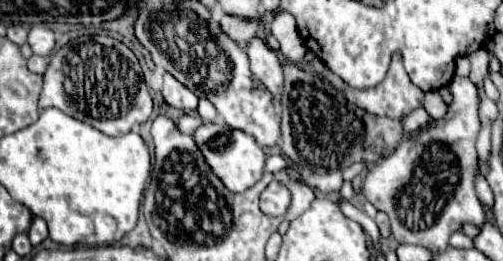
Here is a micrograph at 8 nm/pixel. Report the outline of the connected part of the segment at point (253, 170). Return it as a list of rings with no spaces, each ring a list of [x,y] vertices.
[[[204,123],[202,127],[198,127],[194,131],[192,137],[194,137],[198,149],[202,151],[206,163],[214,171],[214,175],[232,193],[242,193],[244,189],[252,187],[262,177],[266,153],[246,133],[240,133],[238,129],[228,129],[228,125],[224,125],[224,123]]]

